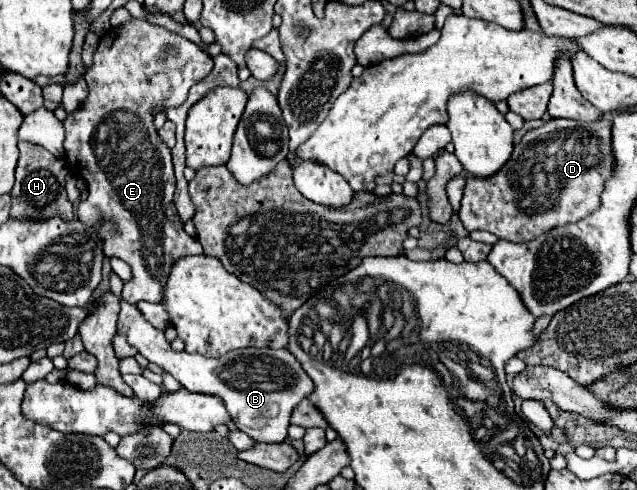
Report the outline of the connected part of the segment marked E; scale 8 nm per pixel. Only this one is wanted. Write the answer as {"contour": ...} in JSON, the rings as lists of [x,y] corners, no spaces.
{"contour":[[[134,18],[118,28],[112,28],[108,30],[102,38],[100,38],[100,44],[98,44],[98,50],[94,54],[94,64],[92,68],[84,74],[86,82],[88,82],[88,98],[74,110],[66,116],[66,120],[62,122],[64,124],[64,130],[66,130],[66,140],[64,140],[64,150],[66,150],[66,162],[70,166],[70,172],[76,174],[80,172],[80,176],[86,180],[88,184],[88,198],[80,202],[78,206],[78,218],[86,224],[86,226],[92,226],[100,238],[102,238],[102,250],[106,256],[116,256],[116,258],[122,258],[130,268],[132,268],[132,278],[128,282],[124,282],[124,288],[122,288],[122,298],[126,298],[126,302],[130,304],[136,304],[140,300],[148,300],[148,302],[160,302],[160,292],[164,288],[164,280],[168,278],[168,268],[180,258],[180,256],[188,256],[188,254],[202,254],[202,248],[196,240],[192,240],[186,232],[184,232],[184,224],[176,212],[176,204],[174,204],[174,170],[172,170],[172,158],[170,158],[170,148],[160,140],[154,124],[152,124],[152,118],[156,112],[162,110],[162,106],[178,106],[186,100],[188,96],[188,90],[192,84],[196,84],[198,80],[202,80],[204,76],[208,76],[208,72],[212,70],[212,58],[200,50],[194,42],[174,34],[174,32],[168,32],[166,28],[162,26],[154,26],[154,24],[148,24],[146,20],[140,20],[140,18]]]}

